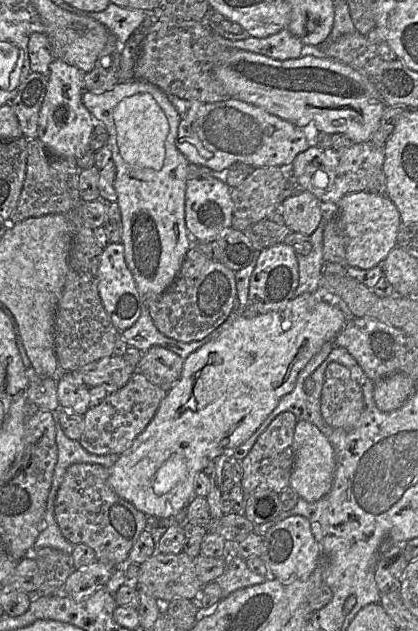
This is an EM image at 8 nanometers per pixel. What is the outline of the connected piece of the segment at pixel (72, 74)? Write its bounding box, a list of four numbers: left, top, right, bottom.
[38,59,94,160]

